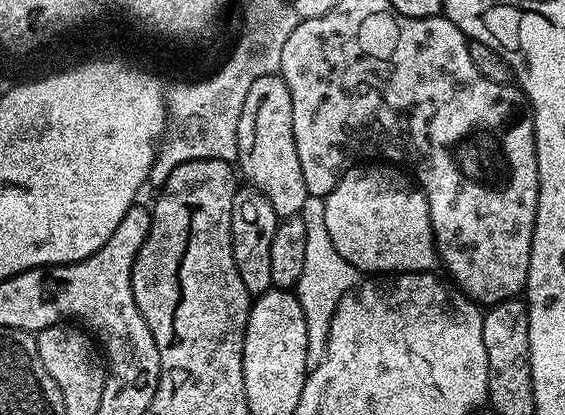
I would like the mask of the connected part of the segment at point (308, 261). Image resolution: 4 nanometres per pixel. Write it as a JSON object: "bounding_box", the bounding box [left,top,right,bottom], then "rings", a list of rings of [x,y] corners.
{"bounding_box":[296,195,360,369],"rings":[[[309,195],[304,201],[304,209],[300,218],[304,221],[304,229],[308,229],[308,246],[304,253],[304,273],[300,273],[300,281],[296,294],[304,309],[304,321],[308,325],[308,368],[313,369],[322,363],[326,355],[326,342],[330,332],[330,322],[336,313],[336,305],[345,295],[354,290],[360,282],[360,273],[351,263],[344,261],[340,253],[332,245],[332,237],[328,237],[328,228],[324,225],[325,198],[321,195]]]}

